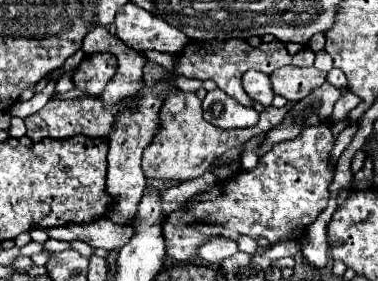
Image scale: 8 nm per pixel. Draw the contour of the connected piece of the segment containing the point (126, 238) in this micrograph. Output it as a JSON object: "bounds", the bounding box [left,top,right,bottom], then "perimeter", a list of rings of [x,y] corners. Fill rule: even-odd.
{"bounds":[48,217,134,249],"perimeter":[[[108,217],[96,219],[94,223],[82,223],[82,225],[66,225],[66,227],[54,227],[48,231],[52,239],[58,241],[84,241],[90,247],[102,247],[102,249],[120,249],[134,237],[132,225],[118,225],[112,223]]]}

